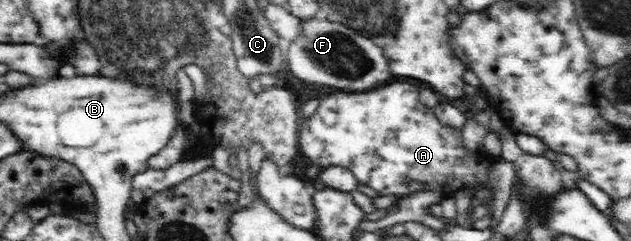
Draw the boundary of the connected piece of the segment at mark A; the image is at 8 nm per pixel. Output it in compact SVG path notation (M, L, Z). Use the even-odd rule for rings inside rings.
M392 83L388 87L374 89L374 91L368 91L368 93L334 93L334 95L328 95L328 97L324 97L320 101L320 105L312 117L304 117L302 119L301 137L299 138L300 149L302 149L303 154L308 159L312 159L314 164L322 168L342 166L349 169L354 174L354 177L357 177L360 184L368 185L370 189L378 191L380 196L410 195L410 193L416 193L416 191L438 191L441 195L448 195L448 193L462 191L462 189L476 189L476 183L486 183L488 185L488 171L492 169L490 161L486 157L482 157L482 155L474 155L474 157L466 155L461 131L449 129L449 127L442 125L433 113L433 109L420 103L418 93L420 93L420 89L416 85L410 85L410 83Z

